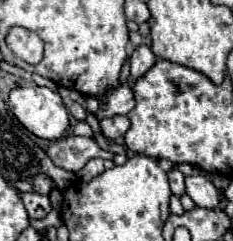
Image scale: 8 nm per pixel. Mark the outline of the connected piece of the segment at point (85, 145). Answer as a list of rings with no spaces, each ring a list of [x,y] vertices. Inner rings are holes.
[[[68,135],[48,147],[48,157],[62,169],[78,173],[90,159],[114,159],[114,153],[104,151],[96,145],[92,137],[76,137]]]

